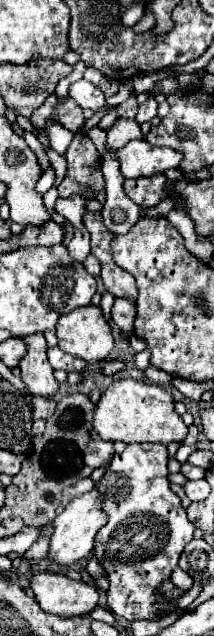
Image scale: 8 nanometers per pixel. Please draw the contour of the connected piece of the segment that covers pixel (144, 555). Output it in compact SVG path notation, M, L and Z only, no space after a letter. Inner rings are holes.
M128 444L120 454L110 462L106 476L96 484L102 494L102 506L108 514L108 524L100 528L94 540L94 556L100 560L102 568L108 574L108 610L124 620L156 620L156 612L168 608L172 600L156 596L160 582L168 580L172 570L178 566L178 558L184 546L192 540L194 526L186 520L186 510L180 504L180 498L170 490L168 482L168 450L164 444Z

